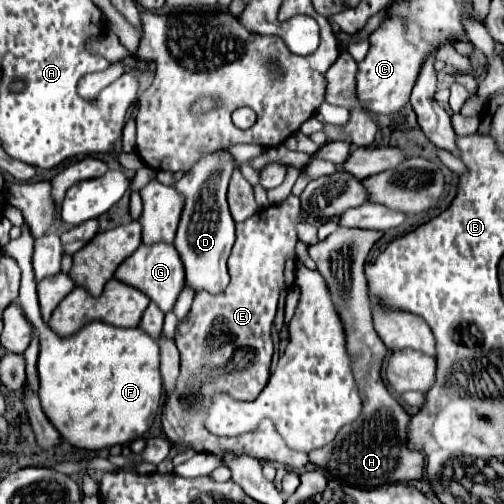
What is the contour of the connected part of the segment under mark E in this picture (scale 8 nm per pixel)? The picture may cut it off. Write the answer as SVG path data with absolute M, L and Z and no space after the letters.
M289 195L279 205L269 205L265 209L259 209L247 221L237 223L237 239L231 249L229 261L227 261L227 269L229 269L229 277L231 277L227 289L217 295L211 295L207 291L195 293L193 307L191 307L189 315L185 317L185 321L181 321L177 325L175 343L181 353L181 371L179 371L179 377L175 383L173 397L169 397L169 401L173 401L173 403L171 405L165 403L163 413L161 413L163 431L171 443L183 447L183 449L191 447L197 453L205 451L215 457L223 457L225 453L249 455L259 461L277 461L277 463L283 463L287 467L297 467L297 469L301 469L309 463L307 453L297 453L293 449L287 449L287 445L283 445L283 439L275 431L259 429L259 431L249 433L245 437L215 437L213 433L209 433L203 427L203 419L201 419L201 407L207 407L207 393L221 391L221 393L231 393L231 397L235 397L235 399L253 401L269 381L269 367L271 367L271 355L273 355L271 325L275 319L277 301L279 301L281 289L295 281L293 275L285 277L285 269L289 263L295 267L295 261L293 261L295 259L295 243L297 243L295 225L303 219L299 211L301 211L299 199L295 195Z

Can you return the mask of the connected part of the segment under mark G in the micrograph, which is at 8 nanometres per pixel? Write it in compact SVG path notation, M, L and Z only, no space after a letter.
M155 243L151 247L139 245L139 249L131 257L127 257L127 261L123 261L123 265L119 265L119 269L115 271L115 279L139 289L149 299L153 299L153 303L163 313L167 313L173 309L173 305L185 285L185 269L183 269L181 257L173 245L167 245L167 243Z

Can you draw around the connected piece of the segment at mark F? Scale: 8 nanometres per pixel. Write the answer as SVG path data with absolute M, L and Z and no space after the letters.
M21 225L21 237L11 239L5 247L5 253L9 257L15 257L15 261L21 267L21 293L19 303L31 321L33 329L39 335L41 351L37 361L39 371L39 399L43 413L53 423L53 427L61 433L61 437L79 449L103 449L113 445L123 445L129 441L139 439L143 433L149 431L153 417L161 405L163 387L161 387L161 375L159 375L159 345L155 339L151 339L147 333L143 333L139 327L125 329L125 327L113 327L107 323L93 321L85 325L79 333L71 337L57 337L41 319L39 305L37 305L37 291L35 291L35 279L33 279L33 267L31 267L31 255L33 255L33 235L29 231L29 225Z

